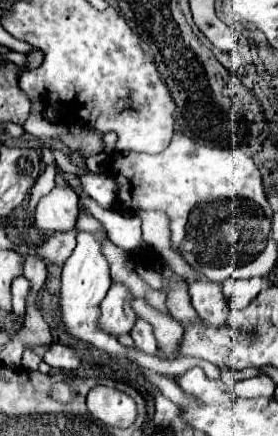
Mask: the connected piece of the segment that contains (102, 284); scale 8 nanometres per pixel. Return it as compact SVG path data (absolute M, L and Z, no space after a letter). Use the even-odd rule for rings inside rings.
M79 232L77 236L77 246L73 250L73 254L69 256L69 260L63 266L63 274L61 274L61 294L59 294L59 322L63 326L63 332L83 340L87 344L99 346L99 350L107 352L109 356L125 356L127 360L149 368L153 372L165 374L165 376L177 376L183 374L185 370L189 370L189 366L199 366L205 370L205 374L209 378L221 378L221 370L215 364L209 364L207 360L197 360L197 358L175 358L175 360L165 360L165 358L155 358L155 356L145 356L143 352L135 352L129 346L119 344L119 340L115 340L113 336L107 336L105 332L101 332L97 328L97 318L99 318L99 304L105 298L107 290L111 286L111 274L109 274L109 264L105 260L105 256L101 254L101 242L89 234L89 232Z

